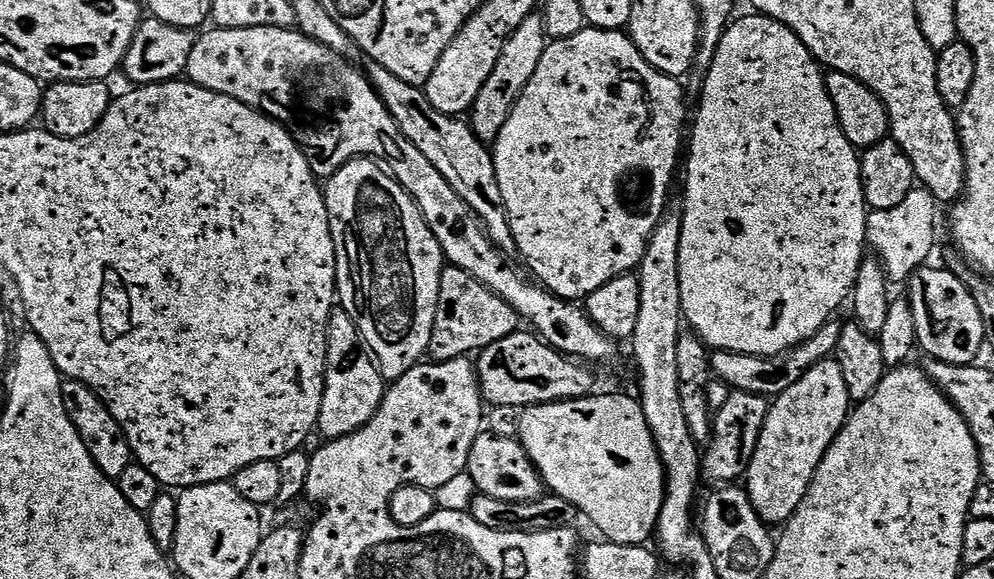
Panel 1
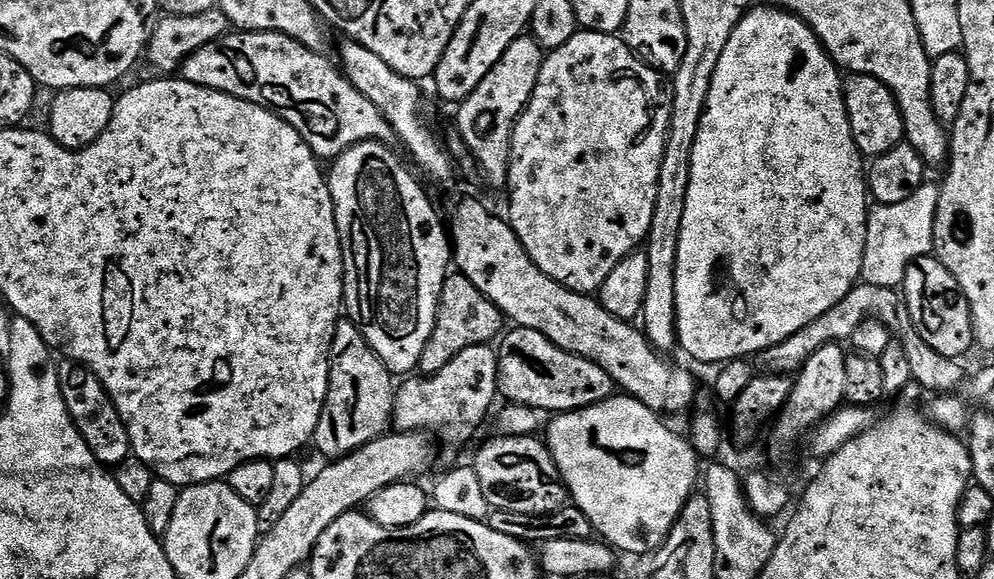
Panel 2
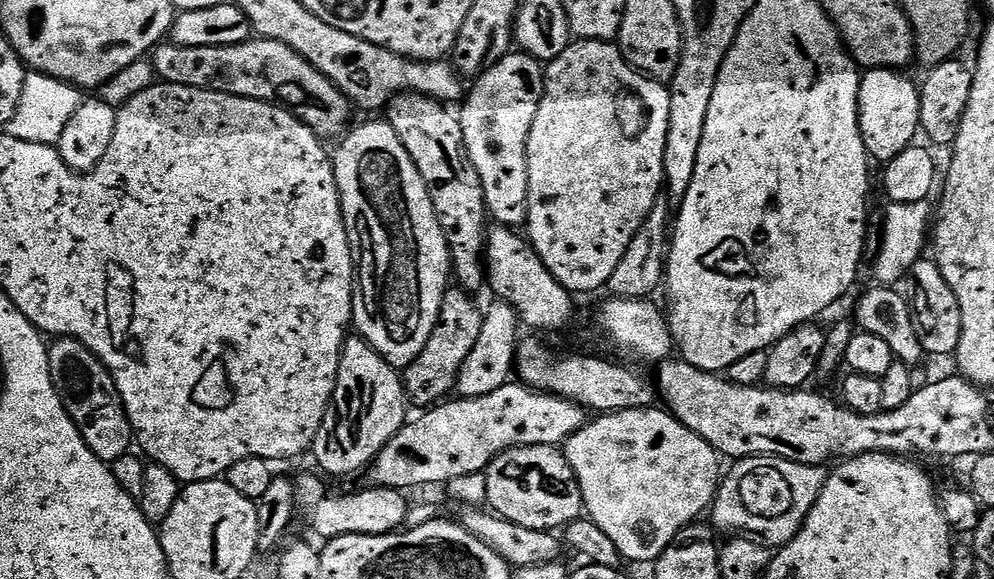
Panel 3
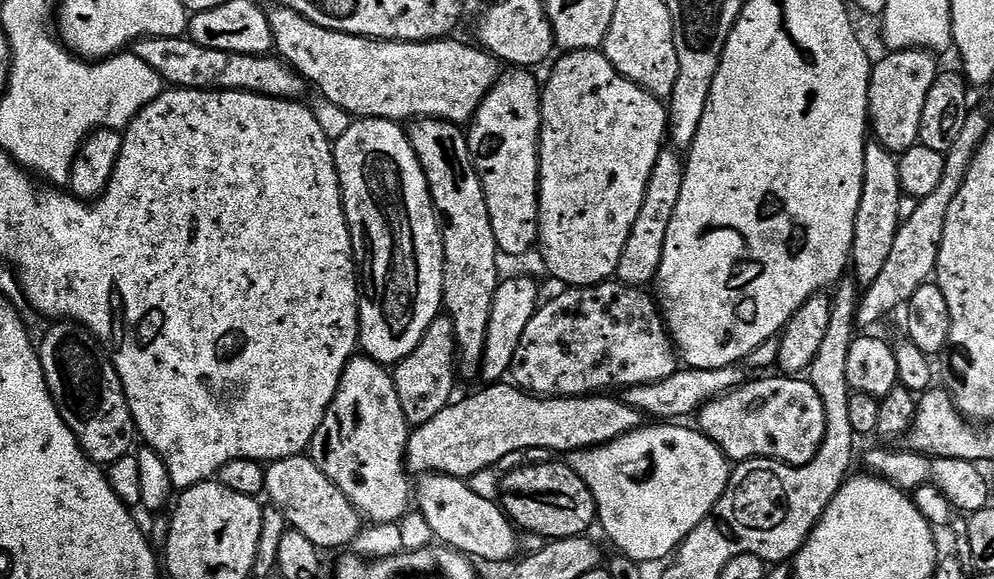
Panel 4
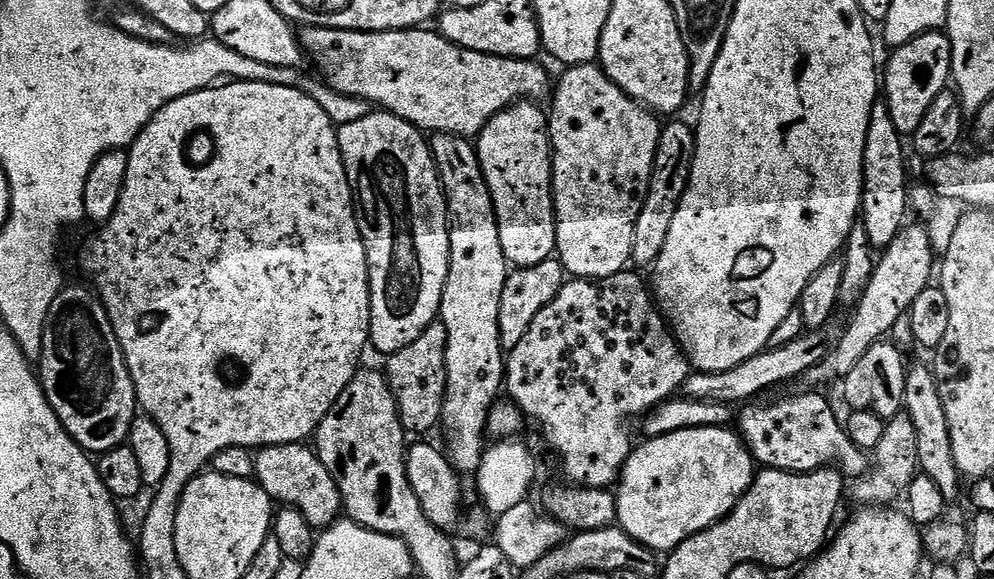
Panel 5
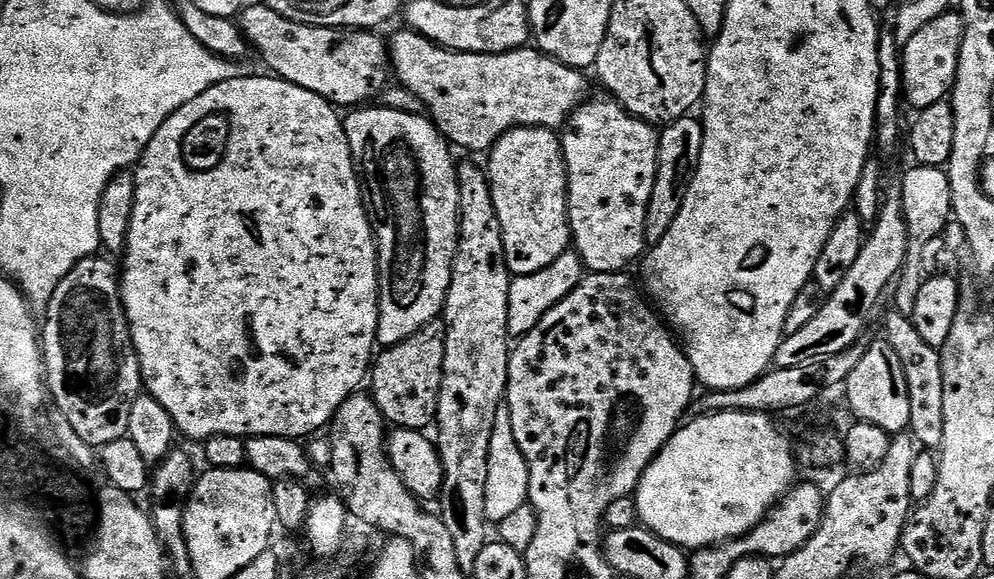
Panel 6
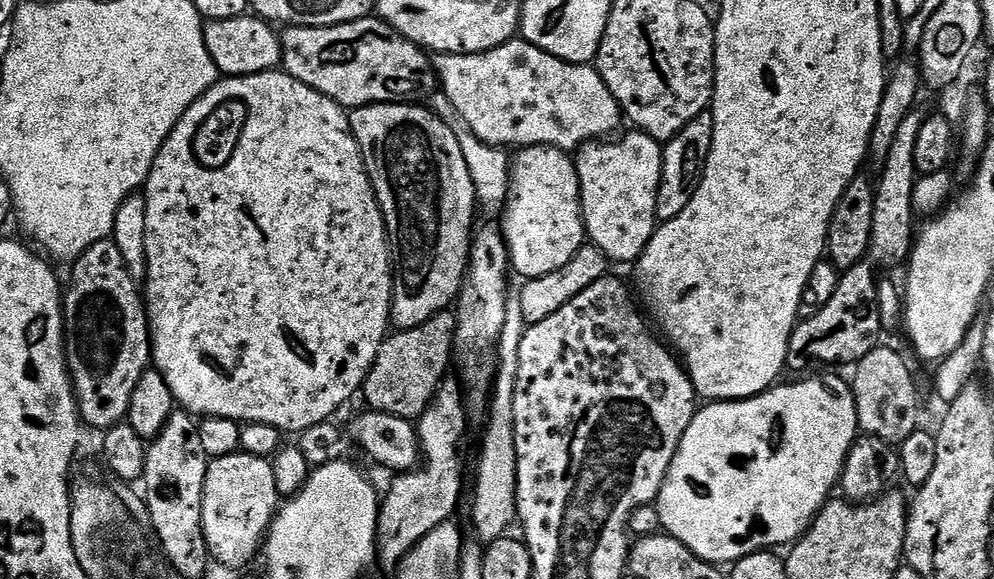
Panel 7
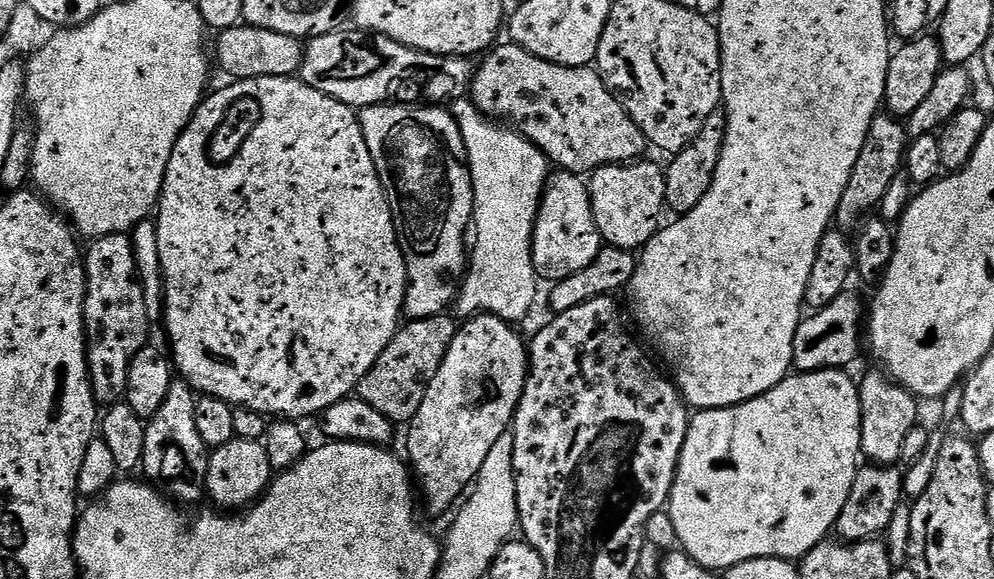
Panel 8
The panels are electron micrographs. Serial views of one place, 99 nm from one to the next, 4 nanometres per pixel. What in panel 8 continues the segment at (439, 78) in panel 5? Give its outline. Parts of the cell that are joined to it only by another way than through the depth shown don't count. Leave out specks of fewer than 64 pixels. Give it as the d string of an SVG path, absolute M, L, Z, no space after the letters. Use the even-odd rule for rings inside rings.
M511 42L502 44L493 47L479 61L481 64L478 64L472 78L470 99L483 116L497 122L510 122L511 127L539 148L557 169L566 172L591 174L607 164L631 164L647 153L644 151L649 151L650 145L642 130L602 82L595 67L562 66L538 58Z

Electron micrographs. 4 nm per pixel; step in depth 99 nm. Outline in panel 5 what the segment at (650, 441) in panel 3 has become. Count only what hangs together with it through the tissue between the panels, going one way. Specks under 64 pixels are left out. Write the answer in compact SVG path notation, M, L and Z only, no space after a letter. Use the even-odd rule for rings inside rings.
M731 427L678 430L643 442L641 448L633 447L620 472L616 519L630 538L657 554L671 553L686 538L729 516L758 471L751 452Z

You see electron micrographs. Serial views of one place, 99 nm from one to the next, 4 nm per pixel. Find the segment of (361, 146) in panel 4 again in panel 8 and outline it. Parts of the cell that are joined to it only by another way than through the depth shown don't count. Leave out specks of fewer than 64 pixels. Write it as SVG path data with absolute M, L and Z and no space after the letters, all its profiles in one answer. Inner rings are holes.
M389 102L386 104L375 104L369 108L359 109L360 125L362 134L366 138L366 146L370 146L370 158L374 158L374 166L378 178L384 187L384 193L390 206L390 214L394 218L394 230L400 243L400 249L406 262L408 271L408 289L404 295L403 315L408 320L421 320L431 316L439 316L445 311L444 308L451 300L457 299L458 293L462 288L462 281L466 275L466 244L464 248L464 235L469 235L470 225L472 224L472 211L474 210L474 190L472 189L472 175L468 169L468 155L462 142L462 134L458 130L458 122L454 122L451 111L444 106L409 106Z

